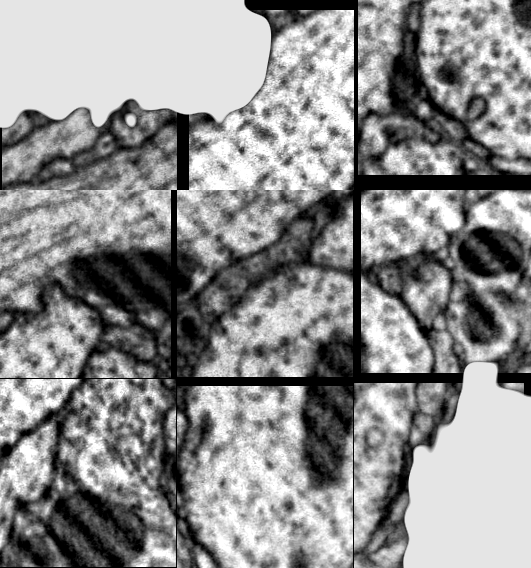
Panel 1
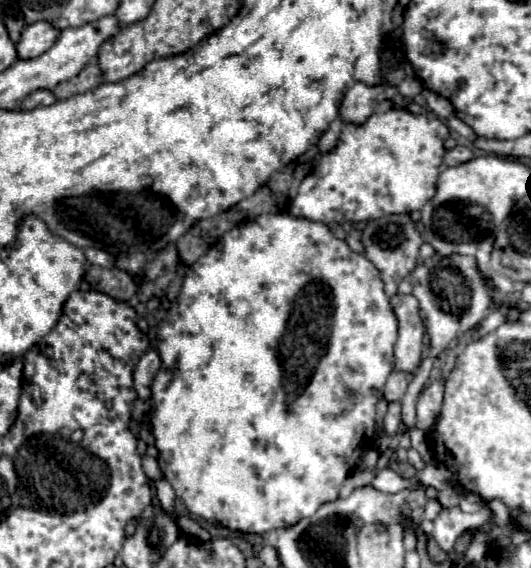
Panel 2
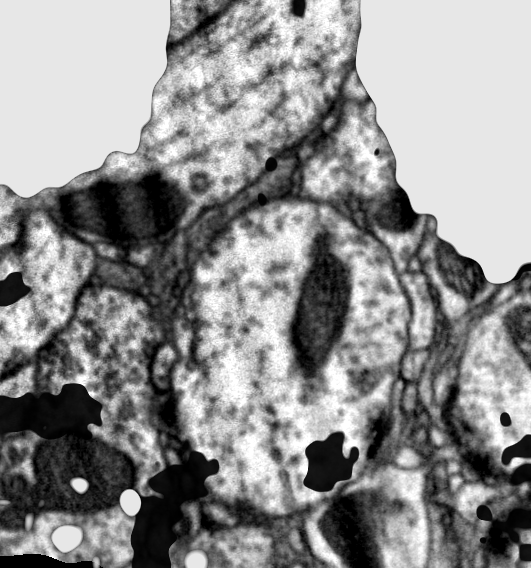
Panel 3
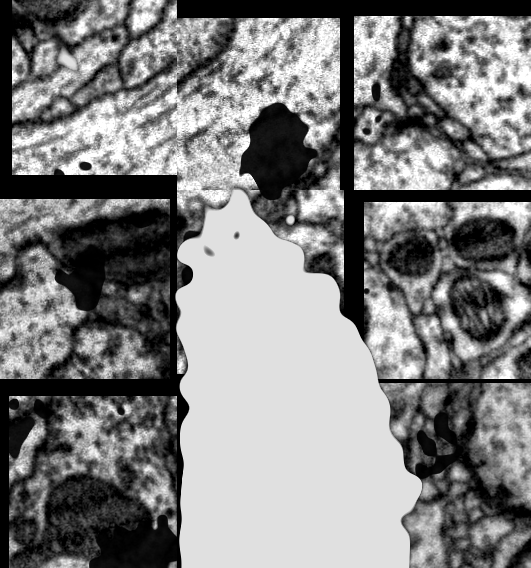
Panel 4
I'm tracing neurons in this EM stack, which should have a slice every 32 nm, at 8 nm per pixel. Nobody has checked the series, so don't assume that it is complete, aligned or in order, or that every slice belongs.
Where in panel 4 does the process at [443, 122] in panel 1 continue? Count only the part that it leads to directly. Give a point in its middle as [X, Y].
[453, 127]

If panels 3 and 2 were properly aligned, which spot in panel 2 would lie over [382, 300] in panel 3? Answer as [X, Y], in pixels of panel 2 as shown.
[369, 320]

